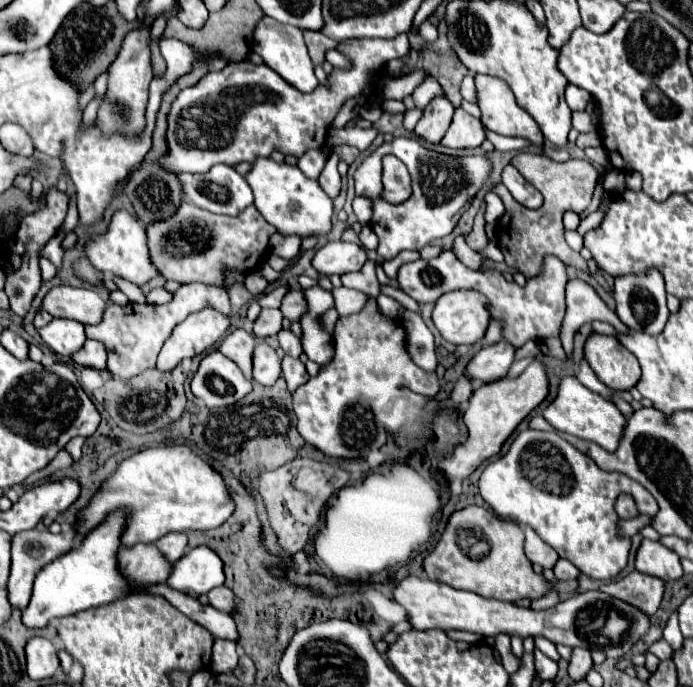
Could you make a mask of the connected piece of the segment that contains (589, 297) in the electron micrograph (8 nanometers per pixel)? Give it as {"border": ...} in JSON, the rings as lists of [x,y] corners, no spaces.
{"border":[[[570,280],[566,284],[566,318],[562,322],[560,340],[564,346],[564,352],[572,356],[572,338],[574,332],[584,324],[599,320],[608,322],[618,332],[627,332],[627,327],[618,318],[615,311],[610,310],[600,296],[594,292],[592,286],[588,286],[582,280]]]}

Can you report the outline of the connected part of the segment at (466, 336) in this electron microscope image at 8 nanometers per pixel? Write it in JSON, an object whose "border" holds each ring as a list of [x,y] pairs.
{"border":[[[472,290],[448,292],[438,298],[432,320],[448,342],[472,346],[484,338],[490,324],[488,298]]]}

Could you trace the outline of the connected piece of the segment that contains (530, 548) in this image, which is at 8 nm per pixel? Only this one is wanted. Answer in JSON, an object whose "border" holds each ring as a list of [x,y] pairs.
{"border":[[[524,526],[524,534],[526,534],[526,556],[532,564],[540,564],[542,568],[554,568],[554,564],[558,562],[558,554],[556,550],[552,550],[546,542],[540,540],[540,536],[530,528],[530,526]]]}

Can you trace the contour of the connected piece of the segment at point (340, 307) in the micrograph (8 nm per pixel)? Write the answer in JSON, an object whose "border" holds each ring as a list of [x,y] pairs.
{"border":[[[344,286],[332,288],[332,296],[334,296],[334,302],[336,302],[334,306],[340,312],[340,316],[348,316],[348,314],[360,312],[364,308],[366,300],[368,300],[362,292],[350,290],[350,288],[344,288]]]}

